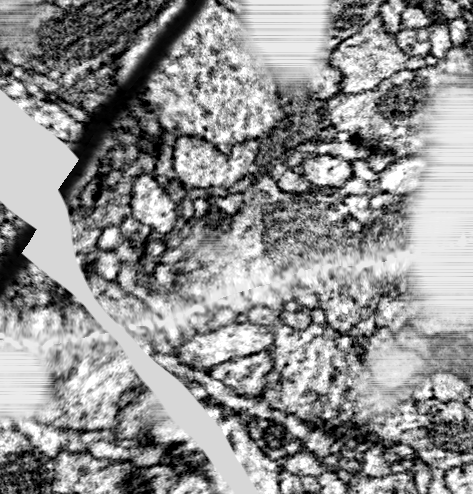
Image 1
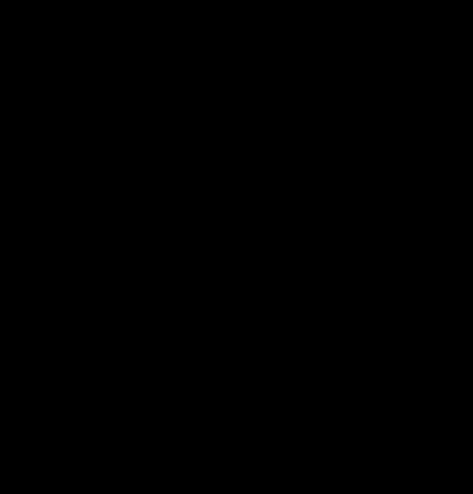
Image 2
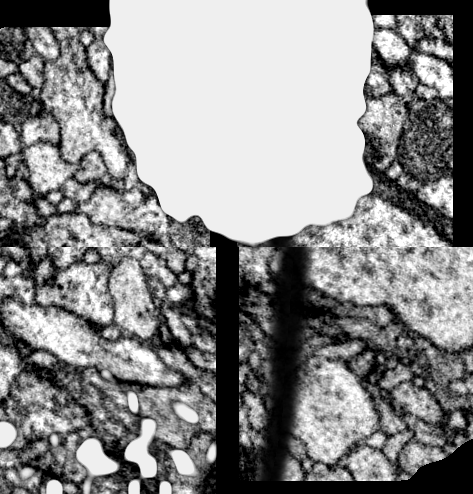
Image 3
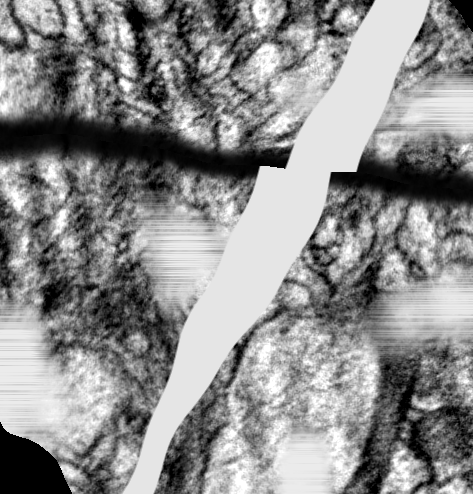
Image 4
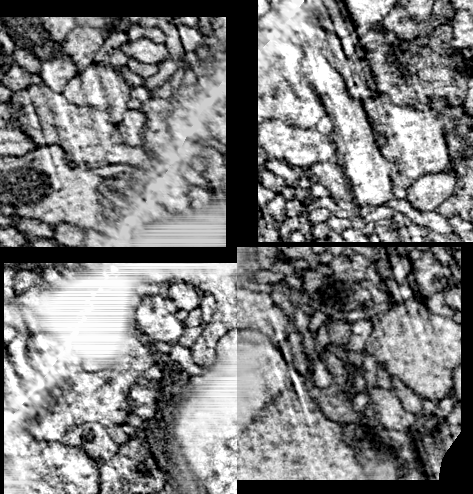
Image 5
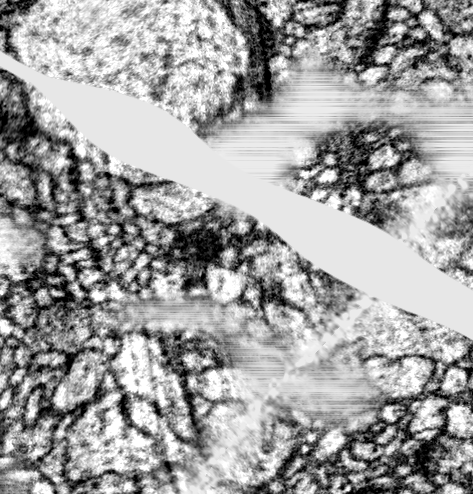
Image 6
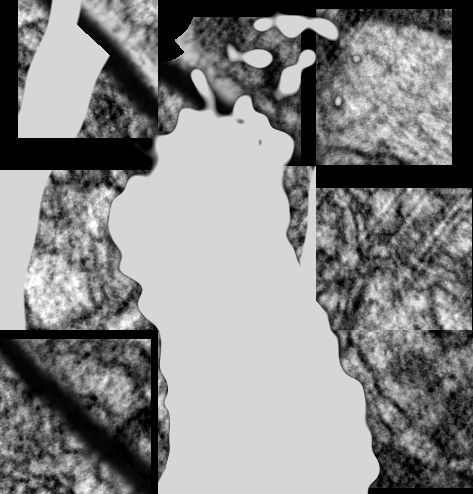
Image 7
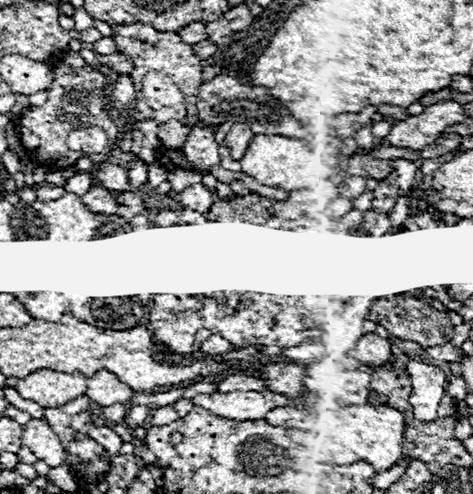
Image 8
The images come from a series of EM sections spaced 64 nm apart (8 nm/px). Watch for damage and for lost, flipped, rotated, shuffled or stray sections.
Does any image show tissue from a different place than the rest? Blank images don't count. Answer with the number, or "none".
none

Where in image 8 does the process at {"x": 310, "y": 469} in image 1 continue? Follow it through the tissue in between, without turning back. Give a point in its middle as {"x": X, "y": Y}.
{"x": 139, "y": 493}

